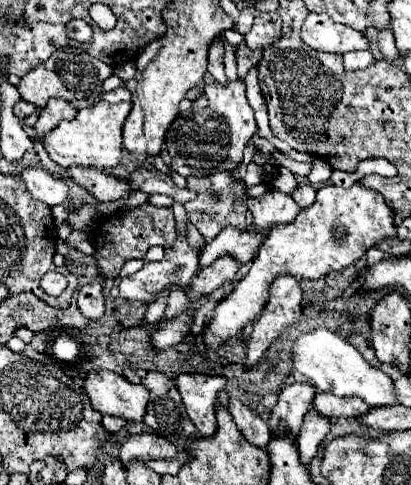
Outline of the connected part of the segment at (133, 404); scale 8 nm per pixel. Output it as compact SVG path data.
M91 371L83 383L91 407L103 415L117 415L127 421L143 421L147 409L147 389L129 383L113 371Z

